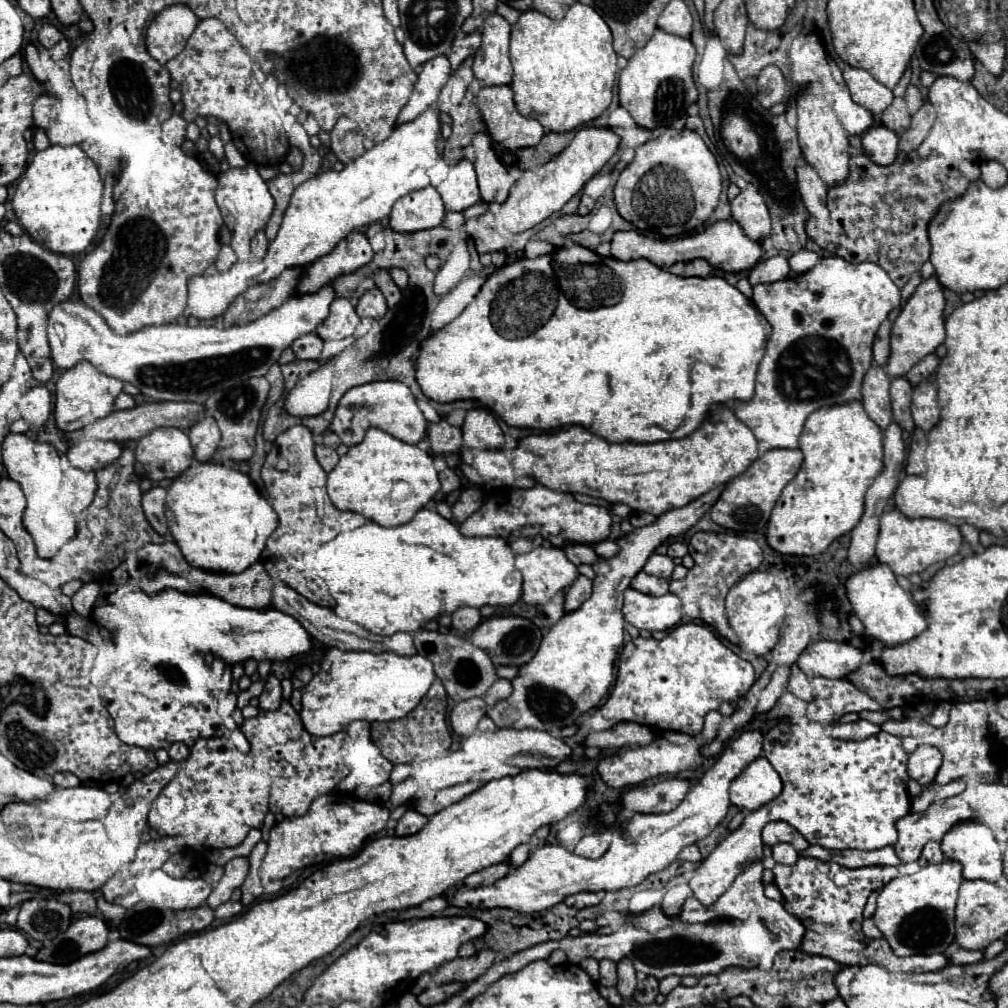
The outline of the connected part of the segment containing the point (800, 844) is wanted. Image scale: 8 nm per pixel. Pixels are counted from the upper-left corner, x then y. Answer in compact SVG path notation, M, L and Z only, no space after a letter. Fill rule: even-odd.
M770 821L770 823L766 823L766 827L762 829L762 841L766 845L770 845L770 847L776 845L778 841L786 841L796 851L802 851L802 849L808 847L806 839L794 827L790 827L786 821Z

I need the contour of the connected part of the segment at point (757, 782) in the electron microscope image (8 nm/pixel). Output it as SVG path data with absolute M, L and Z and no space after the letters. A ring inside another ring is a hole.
M758 757L732 781L730 801L736 807L752 811L772 801L780 791L782 791L782 781L778 773L764 757Z

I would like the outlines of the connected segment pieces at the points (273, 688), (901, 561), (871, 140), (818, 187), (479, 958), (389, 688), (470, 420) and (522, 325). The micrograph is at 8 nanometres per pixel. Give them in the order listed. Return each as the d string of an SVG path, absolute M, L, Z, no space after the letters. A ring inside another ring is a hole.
M268 675L266 687L262 695L258 697L258 707L262 711L276 711L282 703L282 689L280 689L280 679L276 675Z
M898 509L886 511L880 519L880 537L876 543L876 557L886 563L896 575L920 573L932 563L944 561L960 551L964 537L960 529L944 519L908 519Z
M884 125L870 127L862 135L862 145L866 155L878 165L890 165L898 155L898 135Z
M810 165L798 167L796 175L798 175L798 191L810 217L814 217L816 223L826 223L828 221L828 207L826 207L828 185L822 183L820 175Z
M484 949L476 955L470 957L458 957L450 959L450 963L442 963L440 971L434 973L434 981L446 983L446 981L462 981L462 983L472 983L480 975L488 971L488 967L494 963L496 953L492 949Z
M326 649L322 669L302 689L302 725L315 737L335 734L352 721L386 722L408 715L434 681L432 663L422 655L394 655L390 651L340 651Z
M474 407L468 411L466 421L462 425L462 435L464 435L464 445L474 451L482 449L502 449L504 447L504 433L488 411Z
M578 245L578 259L582 259L580 277L578 273L574 273L578 271L574 269L574 265L566 265L564 273L560 269L560 279L558 279L552 255L542 255L536 259L520 259L500 267L490 277L486 277L472 303L452 323L430 333L420 343L420 353L416 359L416 381L422 393L438 403L456 401L456 399L476 399L512 427L554 429L564 425L582 425L608 441L640 441L640 443L686 437L694 429L698 429L706 411L714 403L726 403L732 399L746 401L754 395L756 367L764 355L766 339L770 335L770 325L762 317L762 313L752 305L752 301L746 299L734 285L726 283L722 277L678 277L662 267L656 267L648 259L620 261L614 257L602 257L582 245ZM570 297L580 297L580 307L576 307L570 301Z

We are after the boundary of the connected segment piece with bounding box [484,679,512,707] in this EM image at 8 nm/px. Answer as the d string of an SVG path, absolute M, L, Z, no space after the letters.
M498 679L498 681L490 687L490 691L486 693L484 699L486 699L488 707L492 707L496 701L506 699L510 693L512 693L512 685L510 685L510 681L508 681L508 679Z

